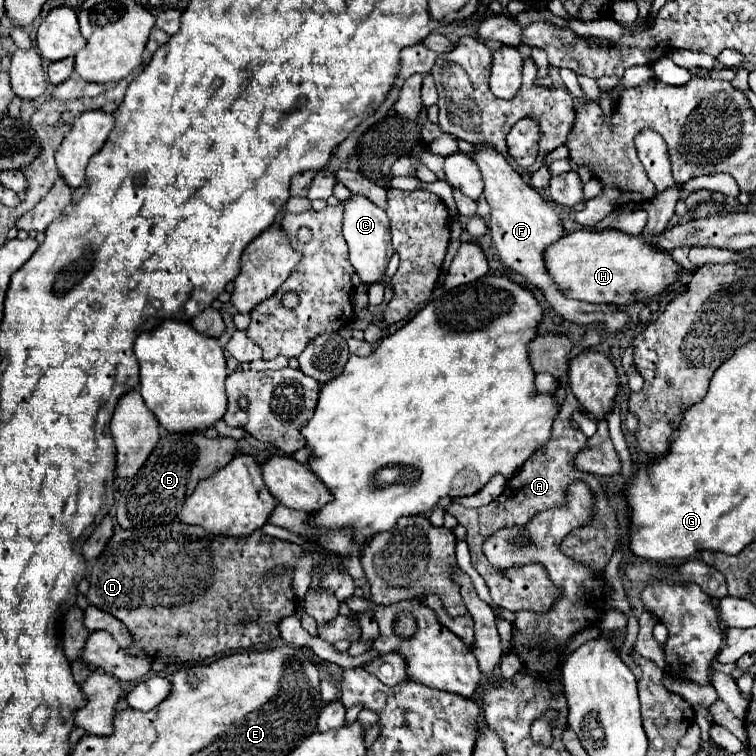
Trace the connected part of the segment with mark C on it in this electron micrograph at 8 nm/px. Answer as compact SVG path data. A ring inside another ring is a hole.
M354 194L344 204L344 240L350 248L350 264L354 266L356 274L364 284L376 284L384 282L384 272L388 266L390 256L394 254L392 240L390 240L390 222L384 210L380 210L376 204L372 204L366 196Z

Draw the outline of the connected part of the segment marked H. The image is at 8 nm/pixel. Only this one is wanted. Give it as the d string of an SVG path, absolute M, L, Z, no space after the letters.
M578 230L562 236L548 246L544 256L546 266L562 294L590 304L628 306L646 298L658 296L678 282L682 266L674 262L672 254L660 250L640 236L618 230Z

